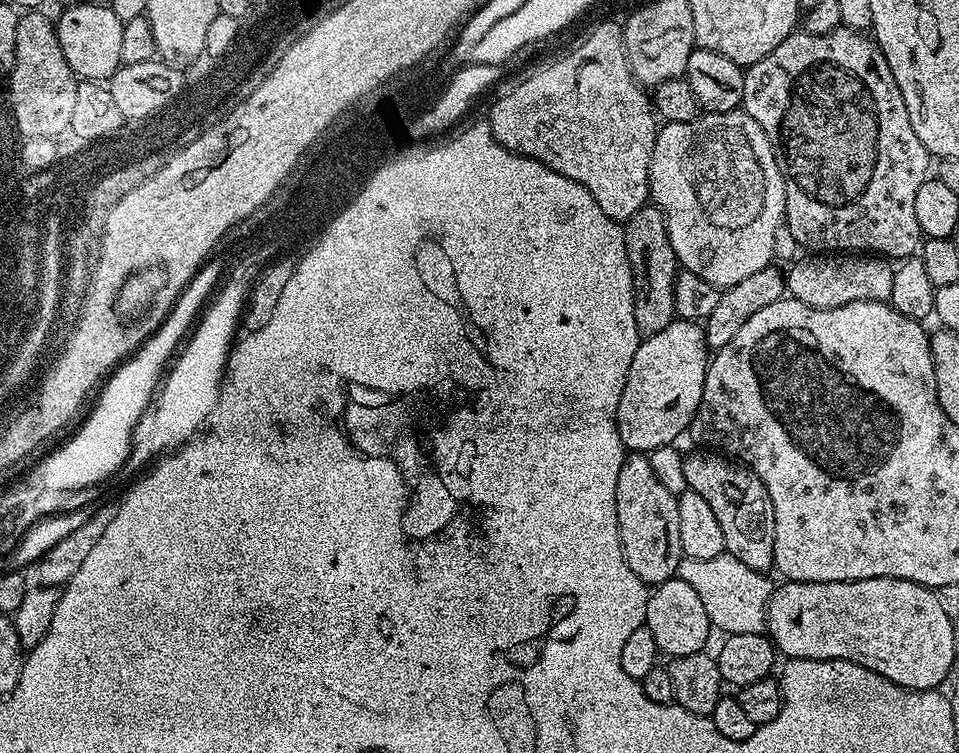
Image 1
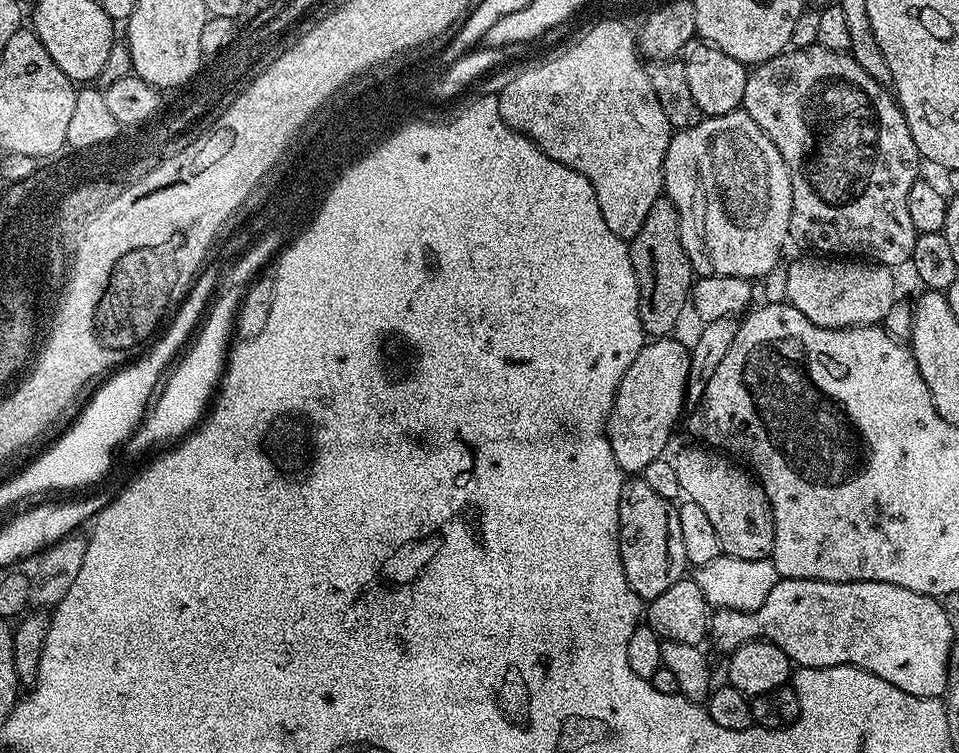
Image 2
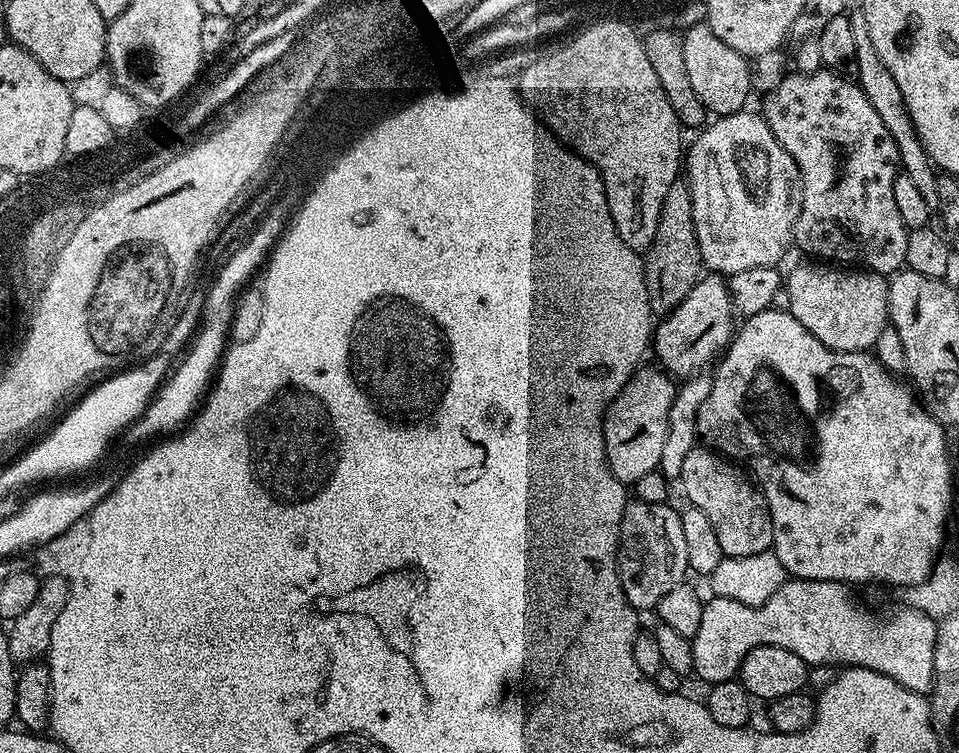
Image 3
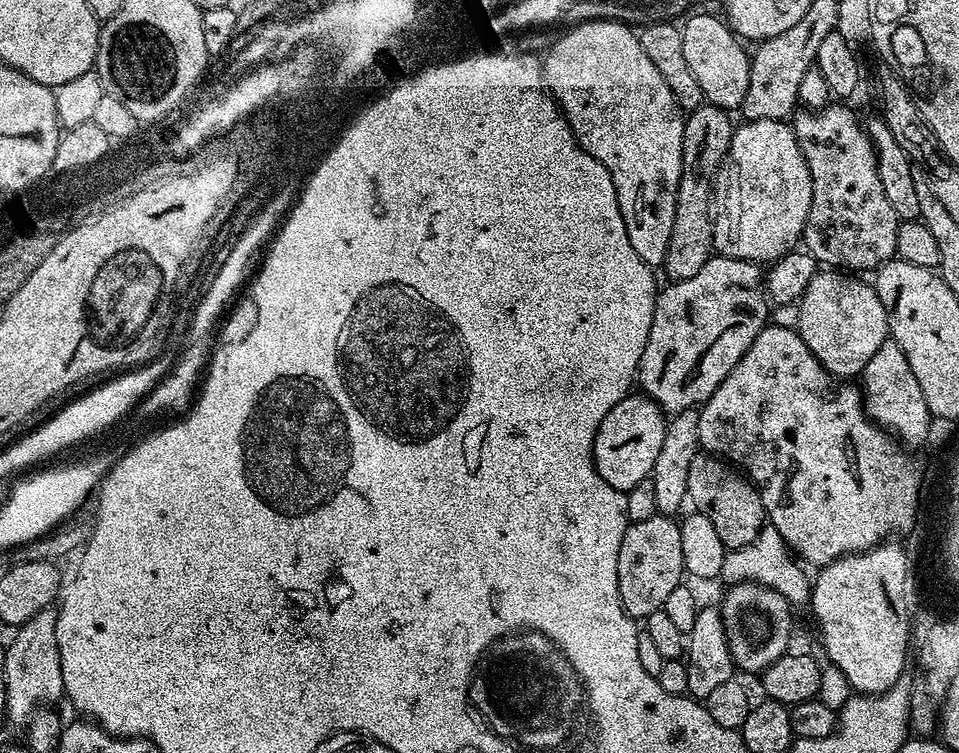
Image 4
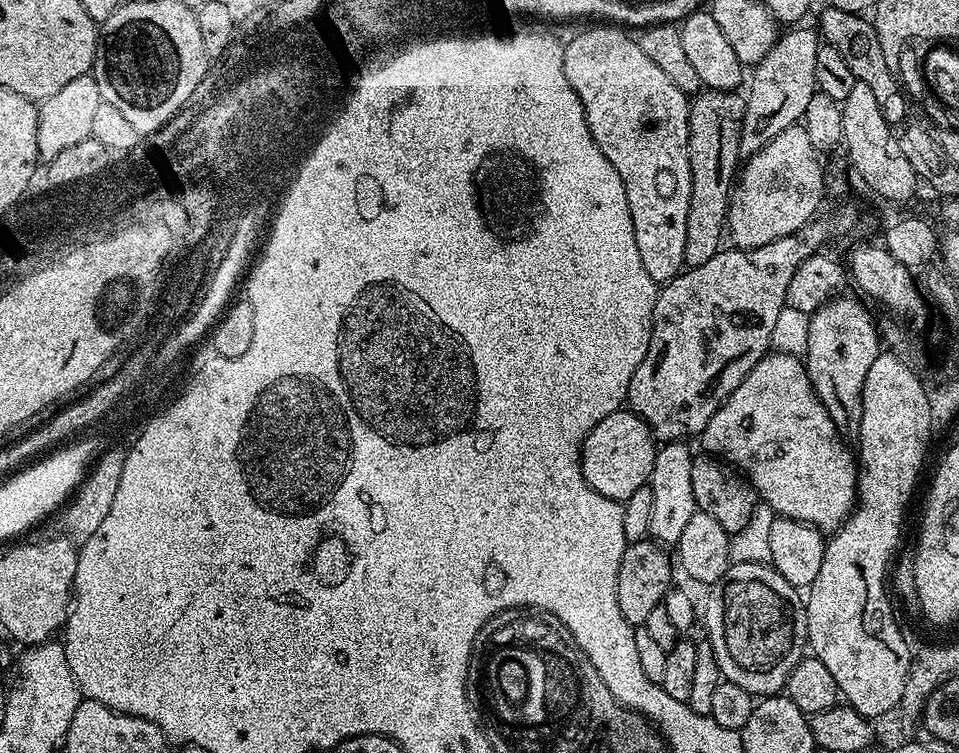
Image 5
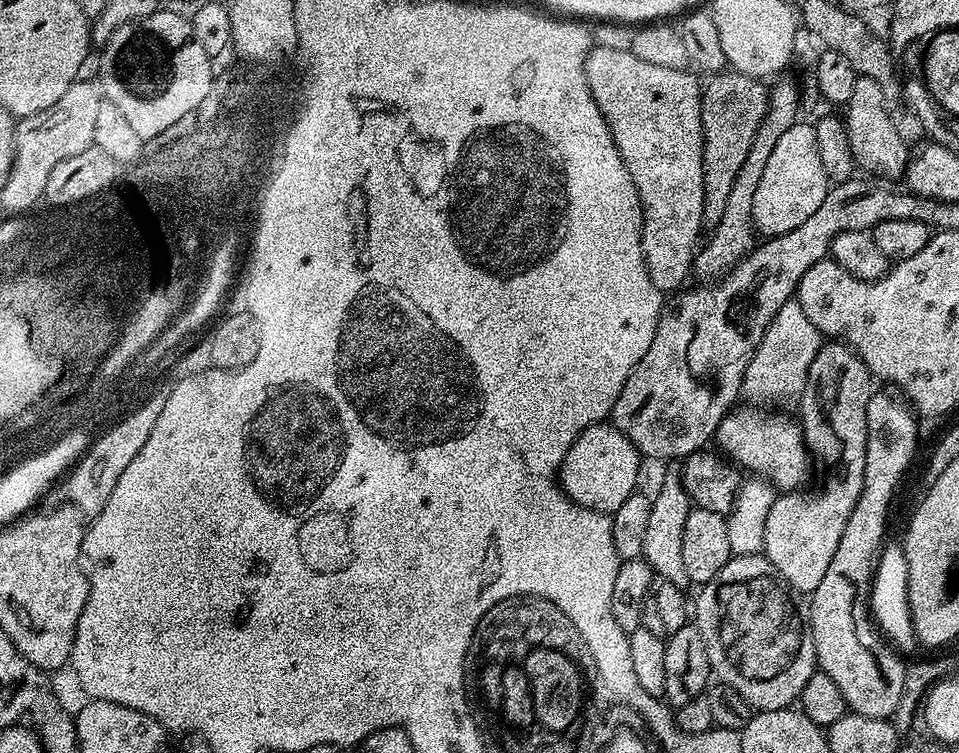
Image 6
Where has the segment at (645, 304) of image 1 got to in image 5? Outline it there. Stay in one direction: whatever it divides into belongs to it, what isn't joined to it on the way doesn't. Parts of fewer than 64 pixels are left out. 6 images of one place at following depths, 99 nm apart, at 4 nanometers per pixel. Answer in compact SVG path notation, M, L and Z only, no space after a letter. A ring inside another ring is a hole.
M713 88L701 91L691 101L688 109L688 157L690 158L690 214L686 214L686 254L684 262L688 268L710 262L714 254L721 251L720 232L725 231L728 219L728 202L734 192L734 181L741 163L740 135L744 129L744 96L739 91L723 92Z

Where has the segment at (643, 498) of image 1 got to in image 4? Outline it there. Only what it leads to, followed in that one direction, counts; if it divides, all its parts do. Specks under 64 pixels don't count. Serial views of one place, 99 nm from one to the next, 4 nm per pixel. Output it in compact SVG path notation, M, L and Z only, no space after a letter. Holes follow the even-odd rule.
M657 514L629 523L618 550L618 590L622 606L633 618L647 618L661 611L666 597L685 579L682 534L671 515Z

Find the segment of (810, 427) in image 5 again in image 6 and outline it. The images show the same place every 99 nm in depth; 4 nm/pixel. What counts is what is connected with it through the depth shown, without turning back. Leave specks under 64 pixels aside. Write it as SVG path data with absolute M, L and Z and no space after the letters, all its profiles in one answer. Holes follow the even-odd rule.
M744 406L748 408L740 407L733 407L732 411L727 412L718 426L714 440L715 443L720 443L720 447L718 447L719 451L733 465L739 466L744 470L745 468L749 468L752 471L749 473L767 480L773 488L779 490L781 493L795 493L797 490L803 489L805 487L803 484L808 480L808 462L810 464L810 456L806 451L801 425L793 417L792 421L790 417L783 416L780 412L768 412L772 410L761 410L756 406Z

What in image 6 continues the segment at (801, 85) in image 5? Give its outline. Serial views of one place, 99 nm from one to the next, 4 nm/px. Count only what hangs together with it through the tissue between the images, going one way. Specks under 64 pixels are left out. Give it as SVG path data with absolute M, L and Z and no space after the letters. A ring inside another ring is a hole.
M782 80L772 86L768 93L768 109L762 118L762 126L758 134L754 134L754 143L750 145L750 154L746 154L746 162L742 162L737 176L734 178L734 187L726 197L726 210L722 210L722 218L711 229L712 237L705 239L699 245L694 256L695 275L701 276L701 281L715 282L725 276L735 264L752 251L758 240L758 233L752 226L752 211L754 210L754 193L758 190L758 182L762 179L762 170L766 170L766 158L778 146L778 138L790 130L792 124L797 123L796 111L802 105L799 89L792 83Z

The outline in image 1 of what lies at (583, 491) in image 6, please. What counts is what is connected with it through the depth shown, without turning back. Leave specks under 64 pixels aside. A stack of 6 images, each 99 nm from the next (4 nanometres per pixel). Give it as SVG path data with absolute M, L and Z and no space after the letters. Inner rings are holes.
M673 318L666 330L658 330L658 334L641 339L638 350L634 354L634 362L630 362L630 370L626 374L626 386L622 390L622 398L618 402L616 429L625 449L632 454L647 454L658 446L676 444L679 436L692 427L692 415L702 402L704 379L708 369L710 349L704 329L695 320Z

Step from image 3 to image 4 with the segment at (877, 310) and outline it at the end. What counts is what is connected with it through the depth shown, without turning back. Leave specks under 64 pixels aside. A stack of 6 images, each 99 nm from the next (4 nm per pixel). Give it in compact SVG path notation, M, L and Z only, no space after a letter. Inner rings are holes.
M838 270L819 271L803 292L798 301L799 312L797 332L806 346L809 346L811 353L818 358L821 365L833 377L848 380L856 377L864 370L866 362L874 356L882 342L888 339L888 315L882 300L878 298L875 287L868 281L862 281L861 277L841 272Z

